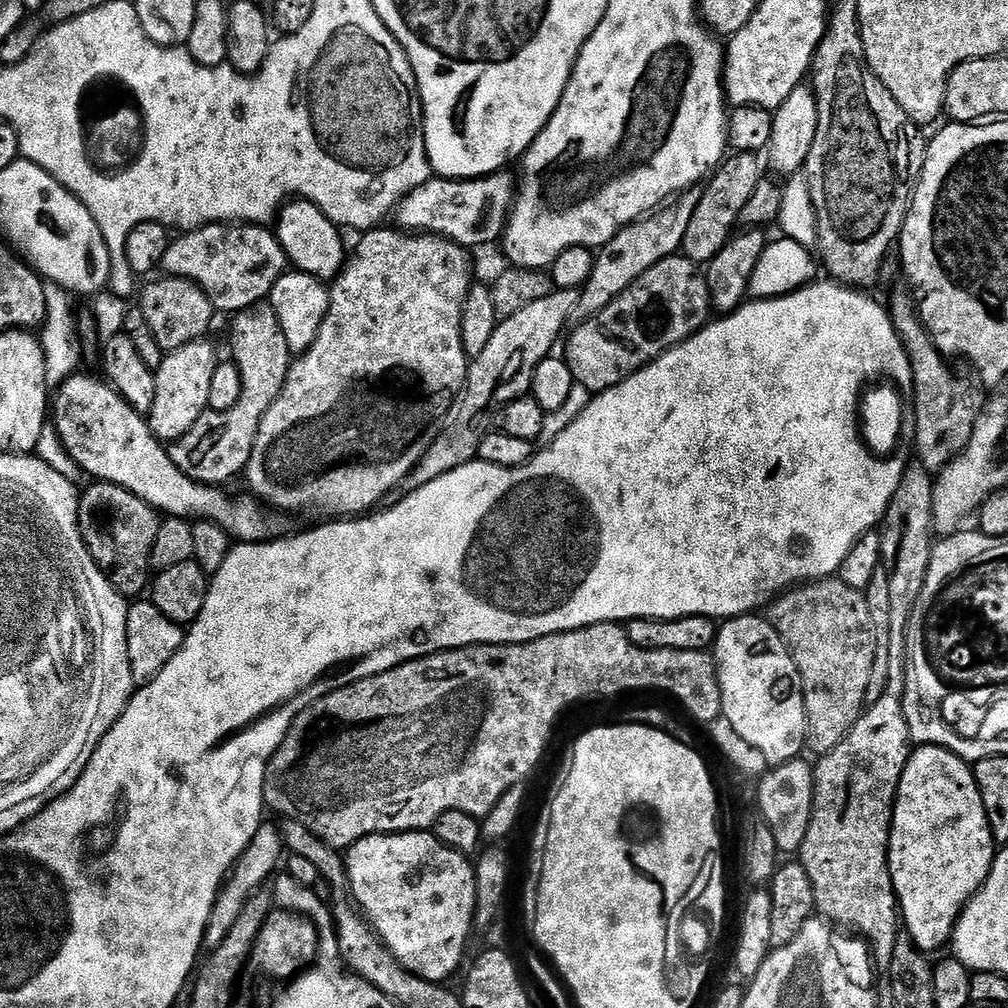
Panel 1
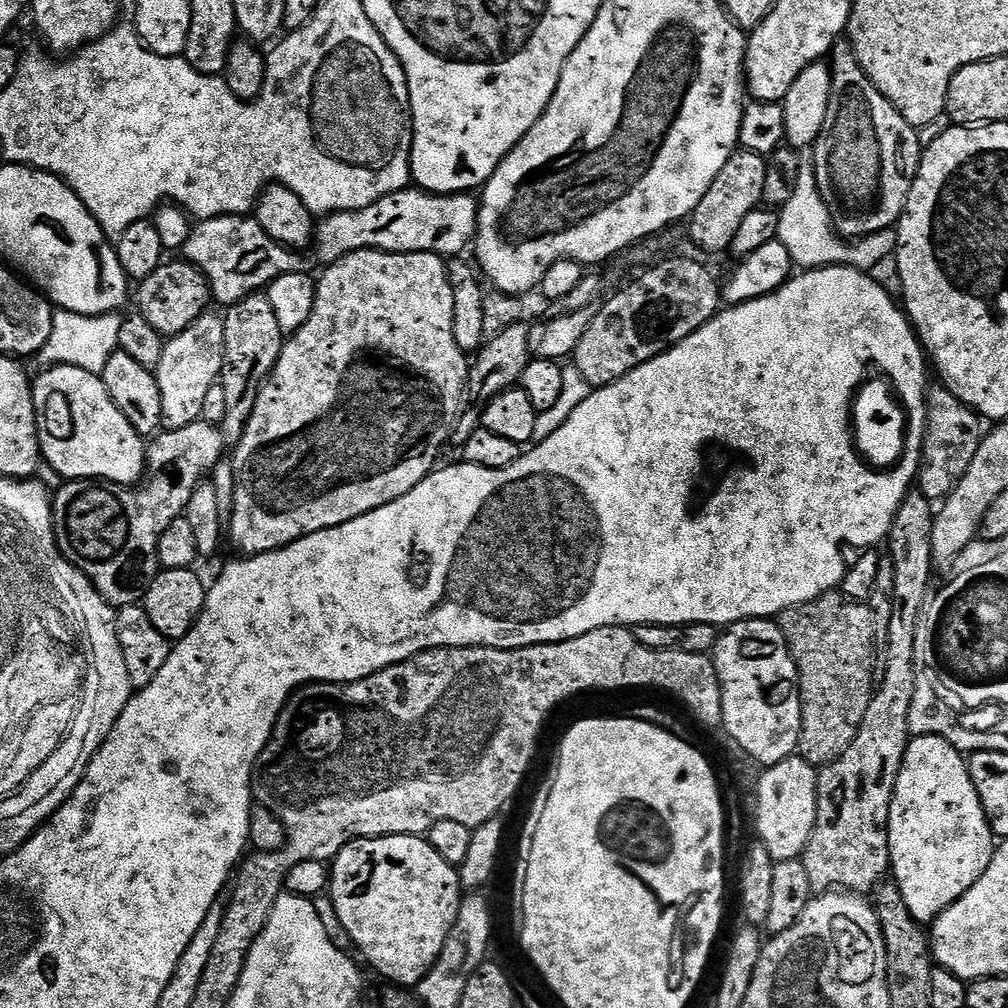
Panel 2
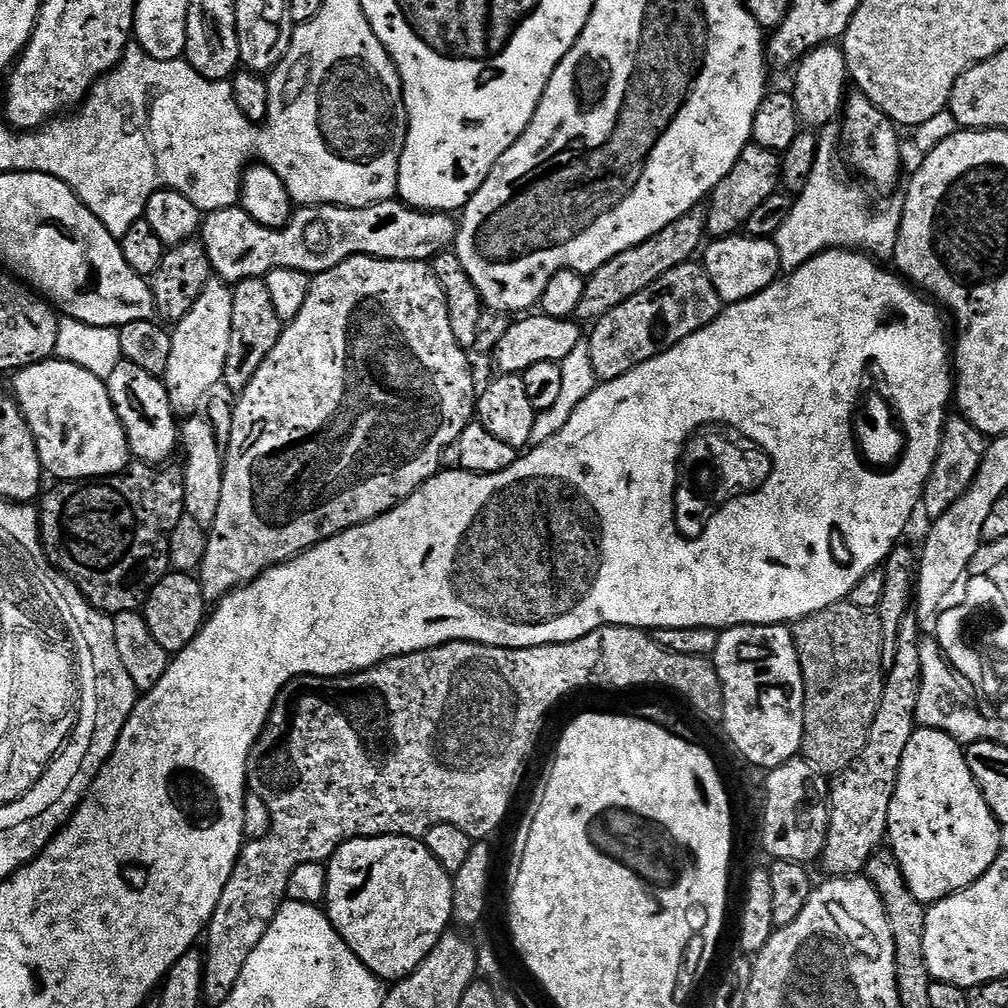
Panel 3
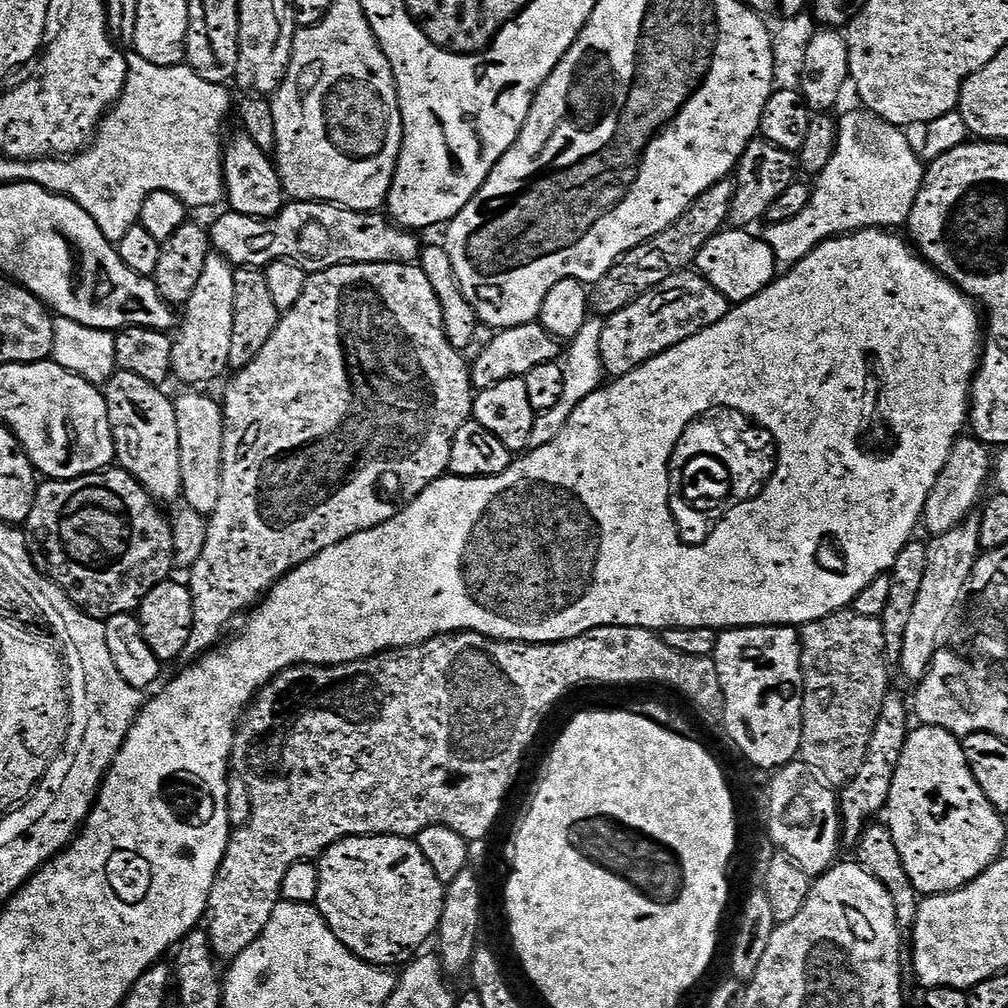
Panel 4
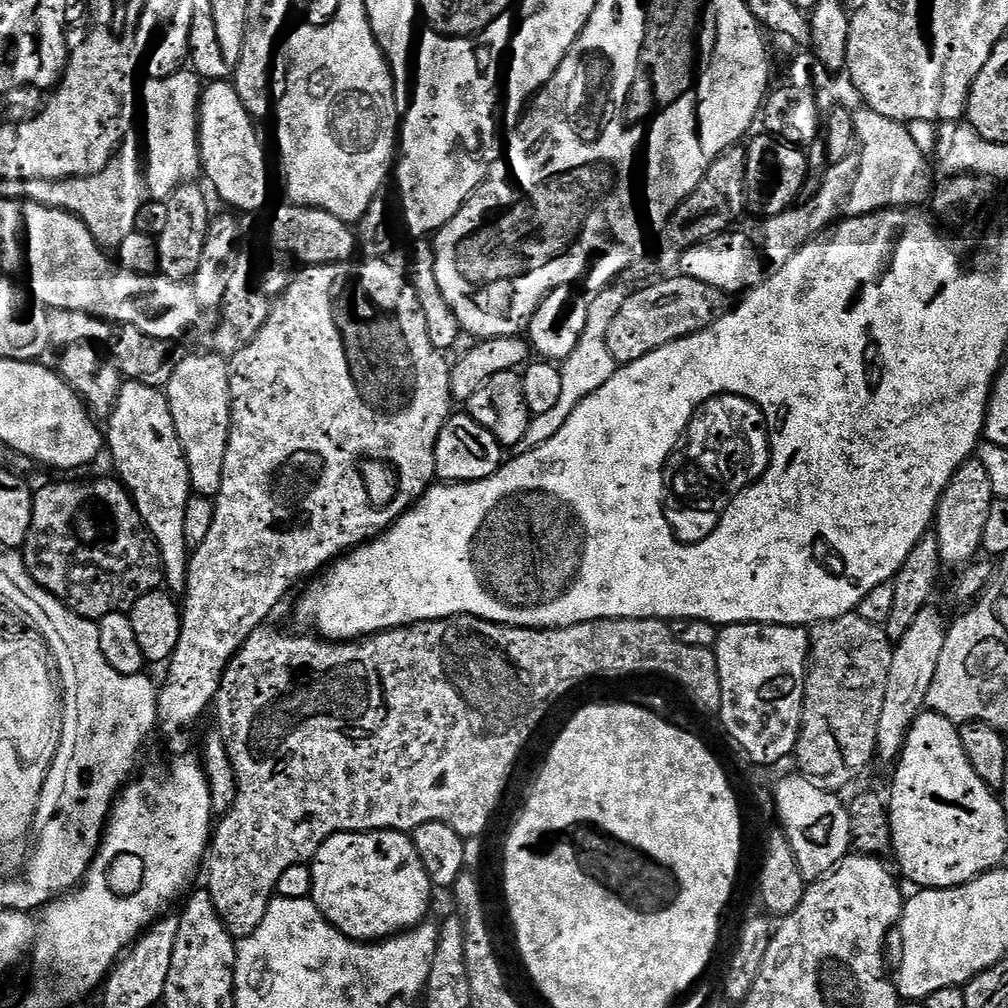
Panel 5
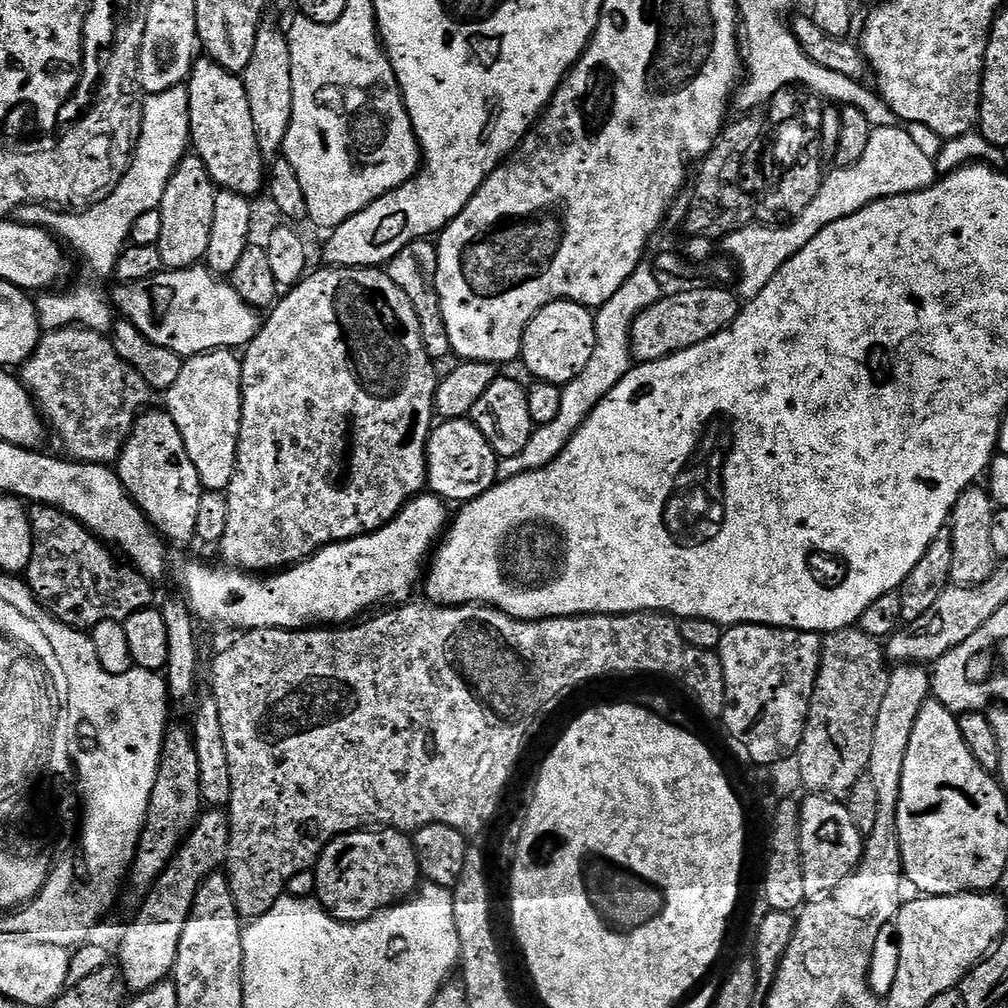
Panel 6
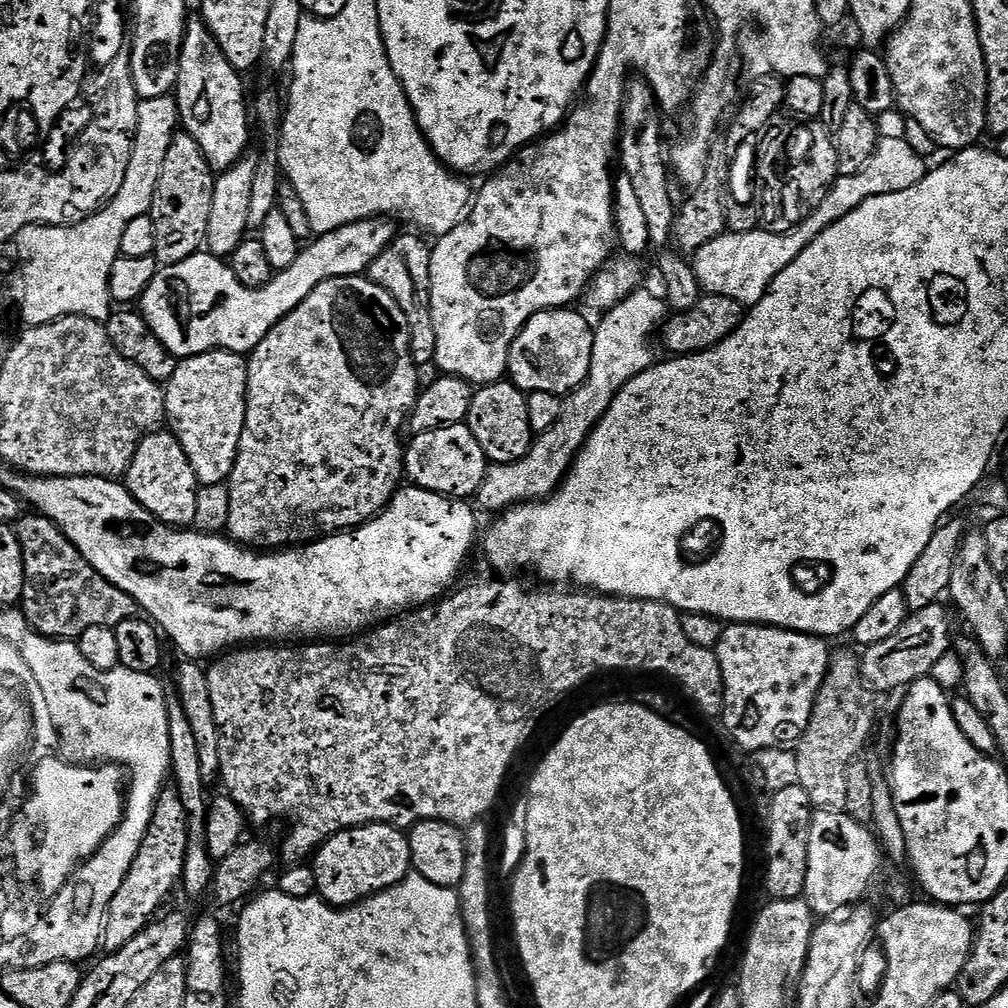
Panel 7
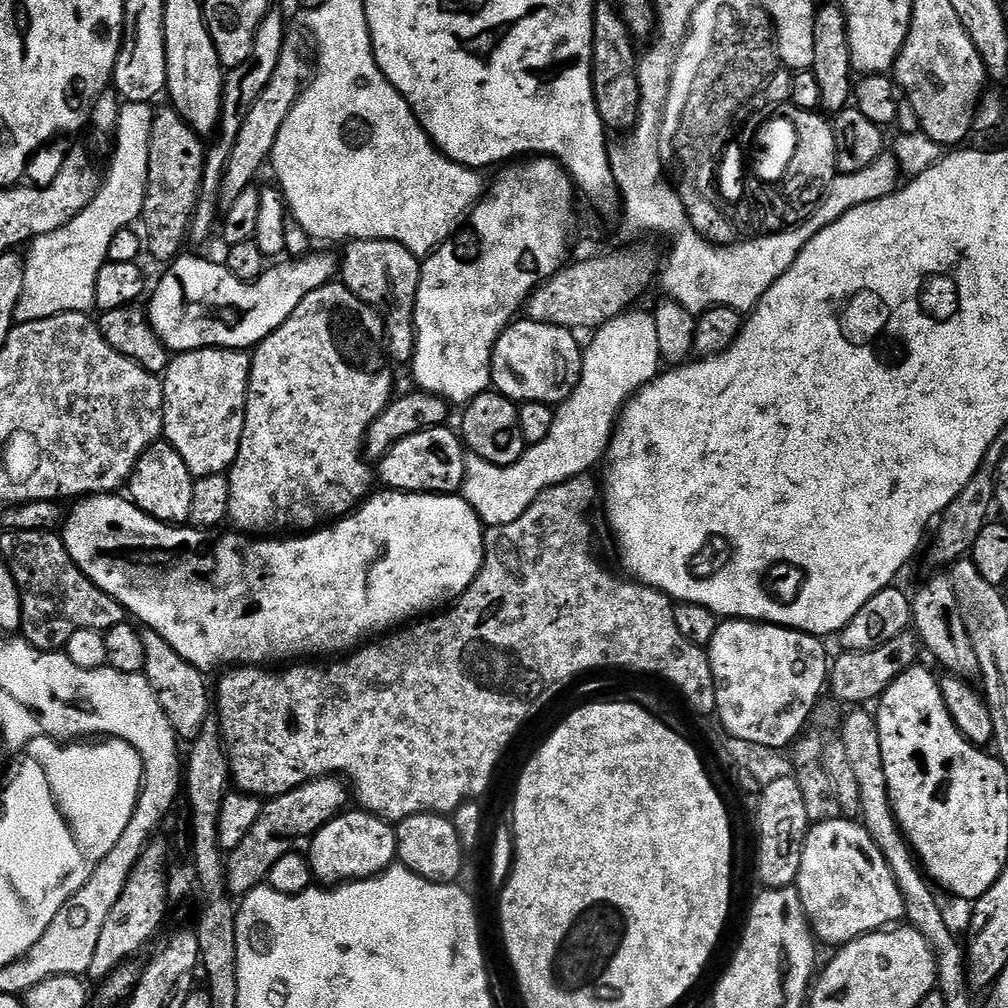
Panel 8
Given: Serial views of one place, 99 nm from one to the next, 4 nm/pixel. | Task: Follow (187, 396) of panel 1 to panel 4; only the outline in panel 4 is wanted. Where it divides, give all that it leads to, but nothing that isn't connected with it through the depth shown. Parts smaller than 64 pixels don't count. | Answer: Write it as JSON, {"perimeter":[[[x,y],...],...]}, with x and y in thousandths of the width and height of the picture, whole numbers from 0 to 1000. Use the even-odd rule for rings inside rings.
{"perimeter":[[[207,249],[204,256],[204,265],[200,268],[200,277],[192,292],[188,292],[188,300],[182,303],[183,318],[179,321],[179,330],[174,330],[171,339],[171,372],[183,383],[206,383],[209,377],[217,375],[221,369],[227,368],[228,335],[232,332],[232,272],[234,266],[230,261],[219,254],[217,250]]]}

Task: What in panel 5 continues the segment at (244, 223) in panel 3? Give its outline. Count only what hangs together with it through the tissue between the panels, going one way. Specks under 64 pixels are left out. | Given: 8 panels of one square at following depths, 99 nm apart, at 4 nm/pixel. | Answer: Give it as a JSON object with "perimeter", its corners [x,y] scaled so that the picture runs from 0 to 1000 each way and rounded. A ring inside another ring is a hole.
{"perimeter":[[[282,200],[271,212],[266,222],[266,234],[272,241],[282,242],[281,249],[302,264],[339,262],[348,259],[355,250],[355,234],[350,223],[318,206],[302,206],[289,200]]]}

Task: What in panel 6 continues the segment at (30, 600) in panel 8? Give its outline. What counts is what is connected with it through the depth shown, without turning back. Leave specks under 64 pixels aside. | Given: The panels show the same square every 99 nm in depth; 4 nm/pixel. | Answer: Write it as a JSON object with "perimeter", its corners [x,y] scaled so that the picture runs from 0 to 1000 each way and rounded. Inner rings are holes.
{"perimeter":[[[37,500],[29,507],[28,517],[32,519],[32,553],[26,578],[36,596],[55,615],[71,623],[89,625],[97,621],[97,617],[121,617],[129,609],[152,598],[152,580],[134,563],[87,563],[91,556],[102,554],[104,545],[100,537],[71,512],[48,500]]]}

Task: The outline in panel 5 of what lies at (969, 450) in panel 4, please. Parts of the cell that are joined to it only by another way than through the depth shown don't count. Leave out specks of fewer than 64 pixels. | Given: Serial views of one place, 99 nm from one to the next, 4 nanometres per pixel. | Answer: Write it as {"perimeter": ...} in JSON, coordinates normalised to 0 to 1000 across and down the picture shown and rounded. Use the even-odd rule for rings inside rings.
{"perimeter":[[[970,454],[959,456],[949,466],[946,474],[938,482],[929,504],[927,531],[933,539],[933,559],[940,560],[947,565],[963,561],[973,551],[978,514],[981,513],[982,502],[986,495],[982,470],[978,470],[978,462]]]}

